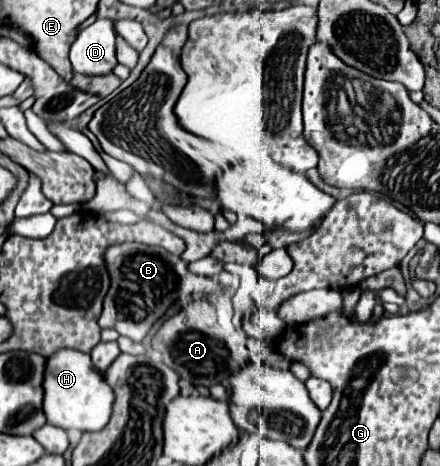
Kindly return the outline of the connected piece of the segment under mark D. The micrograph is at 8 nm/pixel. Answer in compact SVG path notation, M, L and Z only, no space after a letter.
M98 18L94 24L80 30L76 42L70 48L70 62L78 74L112 74L116 66L116 34L112 20Z

